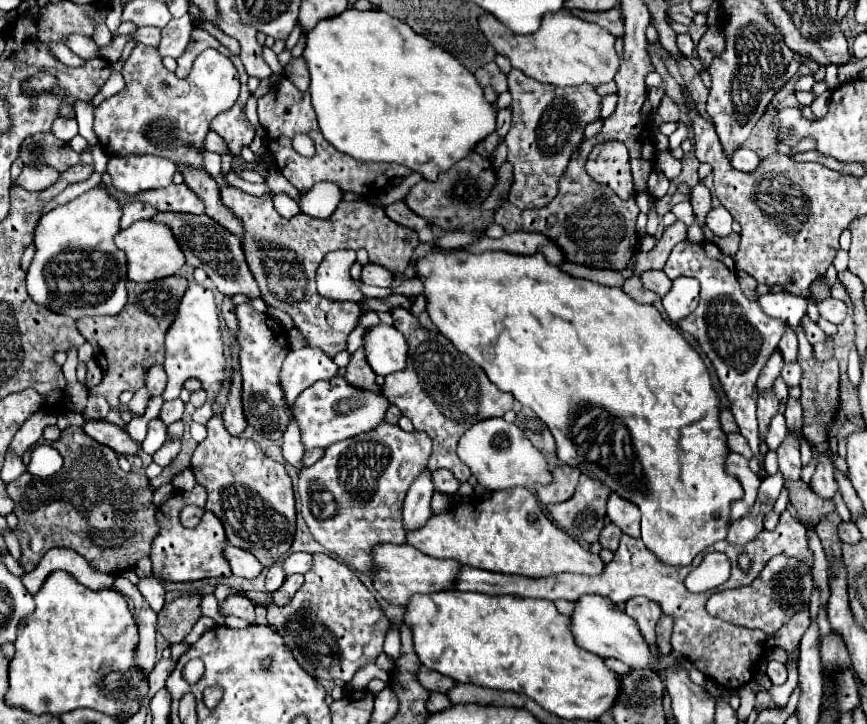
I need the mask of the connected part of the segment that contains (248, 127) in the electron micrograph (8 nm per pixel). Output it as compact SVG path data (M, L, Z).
M240 56L233 57L233 63L241 75L241 95L237 99L237 103L229 109L229 111L223 111L221 115L217 115L213 121L211 121L211 131L215 131L217 135L221 135L225 139L225 143L229 145L231 153L233 155L239 155L241 147L243 145L249 145L255 137L255 129L253 125L247 121L245 115L245 105L251 95L251 91L247 89L247 77L243 63Z

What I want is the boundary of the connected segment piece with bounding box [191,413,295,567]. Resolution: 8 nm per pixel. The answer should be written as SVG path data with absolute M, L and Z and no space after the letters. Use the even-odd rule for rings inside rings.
M215 413L207 423L207 437L197 445L193 457L191 457L191 469L195 473L195 479L199 485L203 485L209 493L207 505L209 511L217 515L217 519L225 527L227 541L243 551L249 551L257 557L261 565L271 567L281 555L285 555L291 547L293 535L295 535L295 499L293 499L293 487L291 479L285 471L285 467L273 459L269 459L261 447L253 439L239 439L233 437L225 425L221 413Z

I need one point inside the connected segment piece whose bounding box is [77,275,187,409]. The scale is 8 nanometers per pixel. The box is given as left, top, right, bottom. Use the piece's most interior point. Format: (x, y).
(126, 345)

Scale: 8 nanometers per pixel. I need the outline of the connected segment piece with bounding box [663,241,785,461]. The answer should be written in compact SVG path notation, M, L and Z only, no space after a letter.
M689 241L677 243L663 271L669 279L677 279L679 275L689 275L701 283L697 309L677 325L681 331L693 335L695 341L701 345L703 353L711 359L715 373L721 381L721 387L731 403L731 413L735 417L739 433L749 441L753 455L761 461L763 459L759 453L761 441L755 417L755 405L757 405L755 381L761 369L765 367L767 359L777 351L779 339L781 335L785 335L785 323L767 317L755 301L743 295L737 283L733 259L725 255L715 243L701 243L701 245L691 245Z

